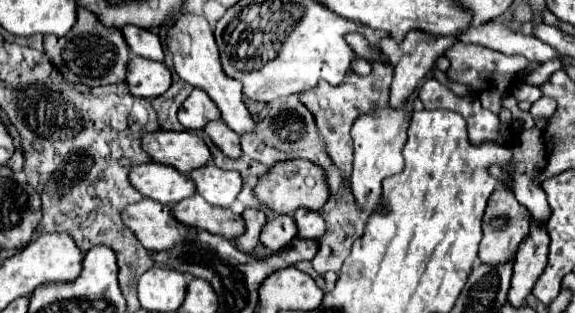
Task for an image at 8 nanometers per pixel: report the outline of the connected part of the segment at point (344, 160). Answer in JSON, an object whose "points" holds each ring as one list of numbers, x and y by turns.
{"points":[[373,63,373,71,367,77,360,77,355,72,348,74,341,85,329,85,321,83,315,89,309,89,305,93,299,93,299,101,313,113,317,131,321,133,321,139,325,141,325,153,331,157,333,165,341,171,341,177,345,183,349,183,351,177,351,163,353,163,353,141,351,141,351,127,353,121,365,113,373,113,377,109,387,107,389,101,389,85,393,79,393,67]]}

